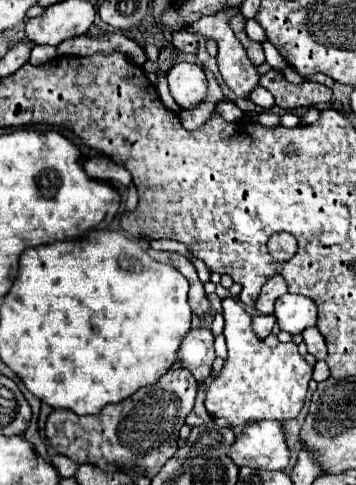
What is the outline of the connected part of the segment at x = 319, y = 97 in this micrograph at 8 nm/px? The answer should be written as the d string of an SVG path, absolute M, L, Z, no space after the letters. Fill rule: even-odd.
M276 70L266 72L260 78L260 86L272 92L272 96L276 98L276 106L282 110L296 110L296 108L314 106L314 104L328 104L332 100L332 90L328 86L318 84L318 82L308 82L308 80L302 84L290 84Z

